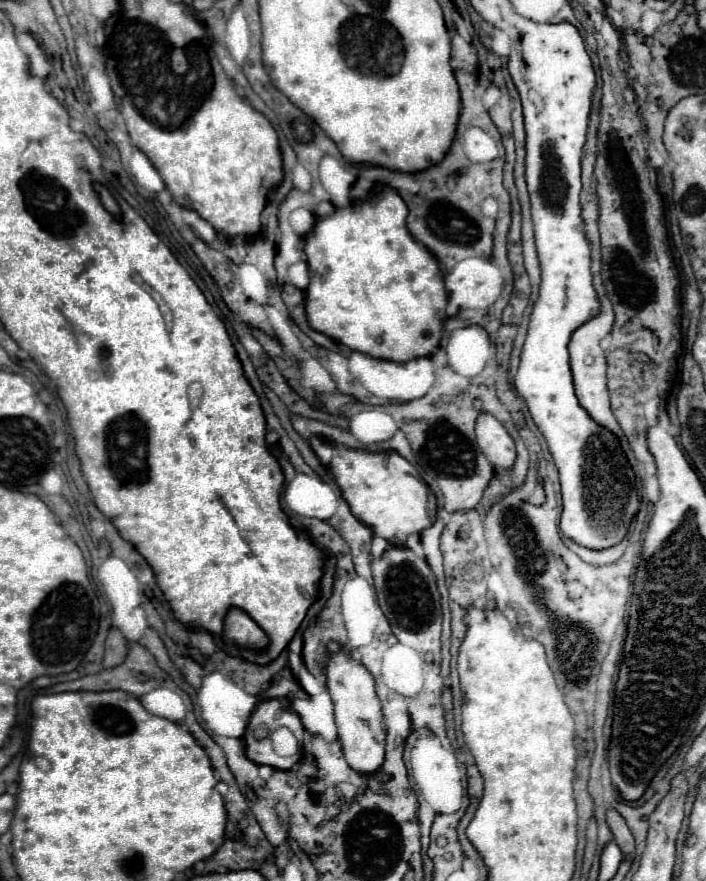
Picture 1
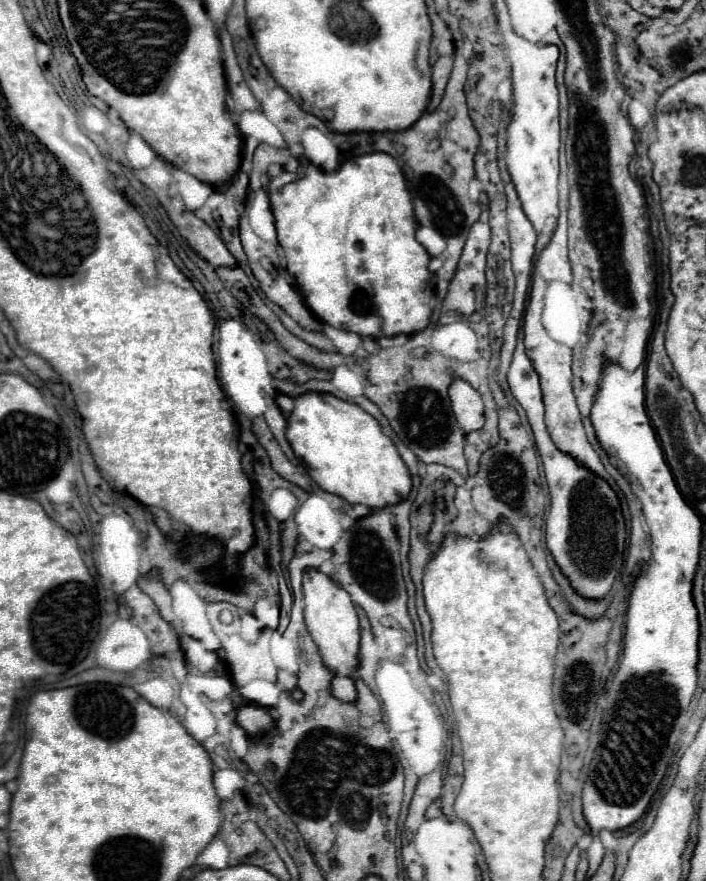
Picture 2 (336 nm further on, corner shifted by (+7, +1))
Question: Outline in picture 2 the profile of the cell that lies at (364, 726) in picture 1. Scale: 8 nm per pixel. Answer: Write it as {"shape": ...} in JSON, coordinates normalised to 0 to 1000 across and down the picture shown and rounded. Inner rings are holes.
{"shape":[[[435,648],[429,655],[429,673],[432,673],[432,707],[435,716],[443,723],[458,755],[472,764],[469,771],[469,787],[486,798],[506,796],[506,780],[503,780],[503,762],[508,759],[508,703],[503,687],[492,671],[486,671],[475,659],[452,648]]]}

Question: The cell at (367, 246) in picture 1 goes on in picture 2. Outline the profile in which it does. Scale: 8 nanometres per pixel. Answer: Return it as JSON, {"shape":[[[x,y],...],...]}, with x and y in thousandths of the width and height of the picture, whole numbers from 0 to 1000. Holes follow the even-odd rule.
{"shape":[[[520,174],[511,178],[503,178],[492,185],[486,185],[475,196],[458,196],[455,192],[449,192],[446,187],[435,185],[435,187],[424,187],[421,196],[409,196],[401,194],[395,201],[384,203],[384,212],[381,212],[381,226],[384,226],[384,237],[390,244],[390,258],[392,258],[392,269],[395,269],[395,278],[404,285],[404,294],[407,294],[407,310],[418,314],[421,326],[426,328],[432,344],[441,348],[441,353],[460,364],[463,369],[475,371],[475,373],[486,373],[486,376],[500,376],[511,383],[528,383],[528,385],[540,385],[540,383],[559,383],[559,380],[585,380],[591,376],[599,376],[608,369],[608,360],[610,360],[610,351],[608,346],[599,342],[599,323],[602,319],[610,314],[605,301],[608,301],[608,289],[605,285],[591,276],[588,271],[588,262],[591,262],[591,251],[585,246],[585,233],[582,233],[582,221],[576,219],[574,212],[574,203],[565,194],[565,187],[559,185],[559,180],[548,174]]]}

